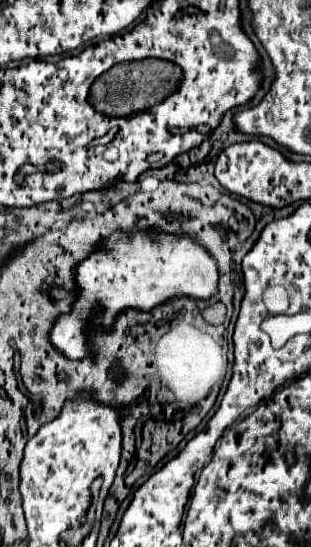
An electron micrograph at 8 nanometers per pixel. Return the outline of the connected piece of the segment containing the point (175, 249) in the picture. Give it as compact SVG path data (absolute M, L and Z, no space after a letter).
M157 227L135 231L117 229L103 245L73 267L73 281L77 299L71 311L59 315L53 323L49 341L63 357L81 361L95 355L89 339L95 333L109 333L115 317L127 309L151 311L175 297L207 301L217 295L219 265L195 237L167 233Z

